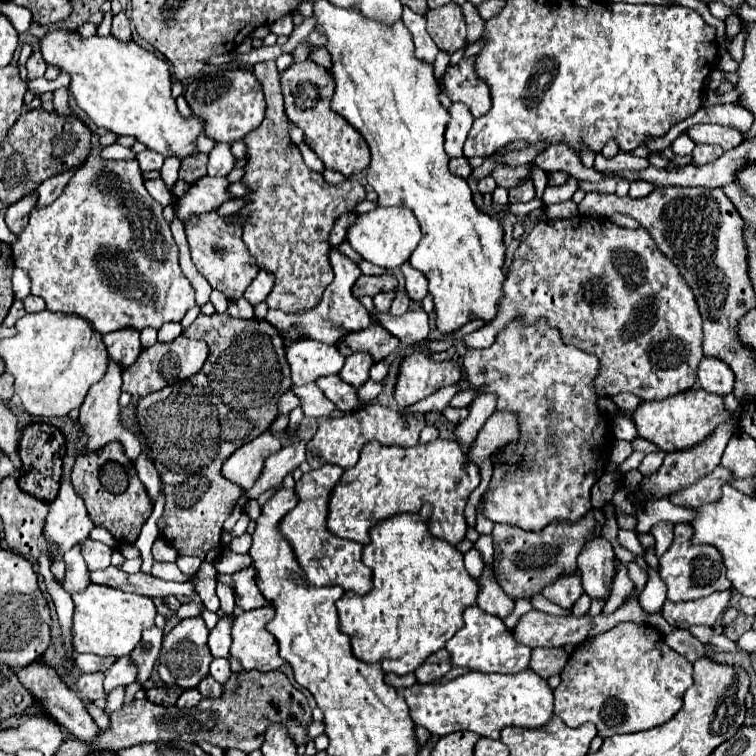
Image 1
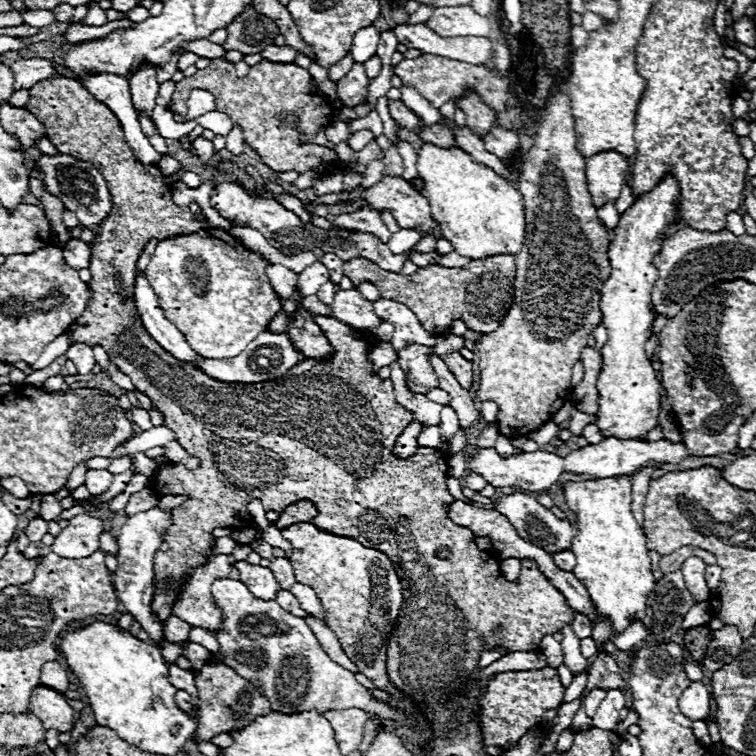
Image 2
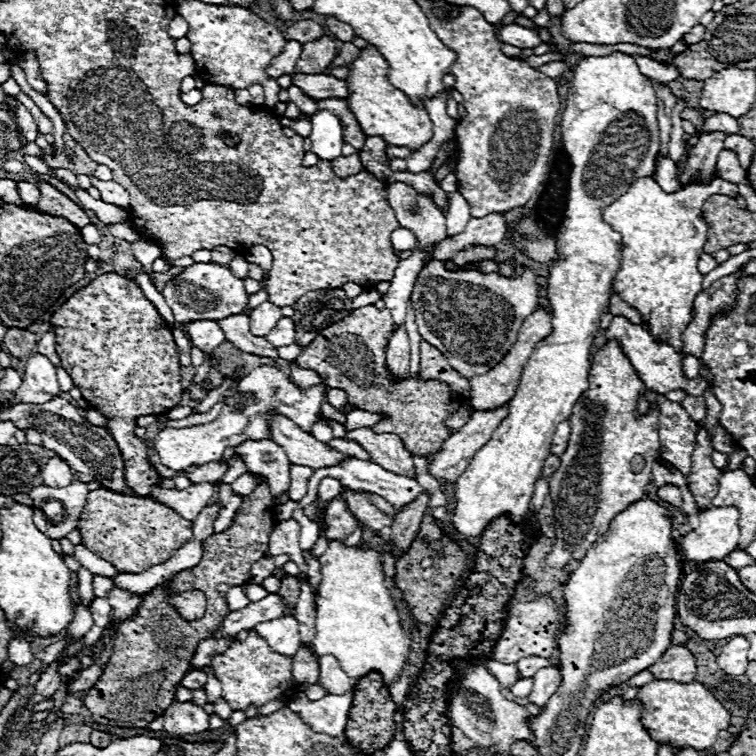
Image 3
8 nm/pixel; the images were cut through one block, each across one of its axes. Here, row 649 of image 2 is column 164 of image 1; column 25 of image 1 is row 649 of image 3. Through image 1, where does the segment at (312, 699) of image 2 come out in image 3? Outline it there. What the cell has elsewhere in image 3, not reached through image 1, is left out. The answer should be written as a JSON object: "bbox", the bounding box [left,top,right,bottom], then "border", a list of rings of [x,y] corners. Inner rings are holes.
{"bbox":[212,634,296,710],"border":[[[248,634],[244,642],[234,640],[234,644],[222,654],[212,660],[218,680],[222,682],[222,696],[230,702],[232,710],[246,710],[250,704],[266,704],[272,698],[284,696],[290,698],[296,688],[292,682],[292,658],[284,658],[270,650],[264,638],[256,634]]]}

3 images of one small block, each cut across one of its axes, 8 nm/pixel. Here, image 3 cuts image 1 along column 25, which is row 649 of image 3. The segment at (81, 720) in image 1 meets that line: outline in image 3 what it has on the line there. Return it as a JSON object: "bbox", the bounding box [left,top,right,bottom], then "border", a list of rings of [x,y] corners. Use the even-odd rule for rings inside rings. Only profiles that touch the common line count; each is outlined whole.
{"bbox":[648,644,696,684],"border":[[[672,644],[648,670],[656,680],[674,680],[680,684],[688,684],[696,678],[696,658],[684,646]]]}

